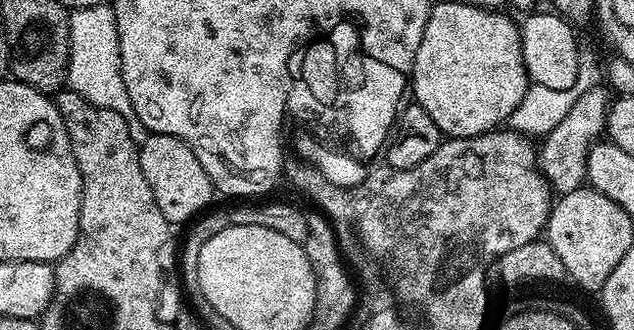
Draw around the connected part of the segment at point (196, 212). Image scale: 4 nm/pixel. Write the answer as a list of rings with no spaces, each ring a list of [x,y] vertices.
[[[146,135],[139,146],[139,166],[143,166],[143,178],[147,178],[151,194],[155,194],[155,206],[163,210],[163,218],[167,218],[170,225],[177,226],[184,220],[192,221],[214,203],[212,200],[215,189],[211,178],[207,178],[207,170],[199,166],[199,158],[195,158],[191,146],[187,146],[179,138]]]

